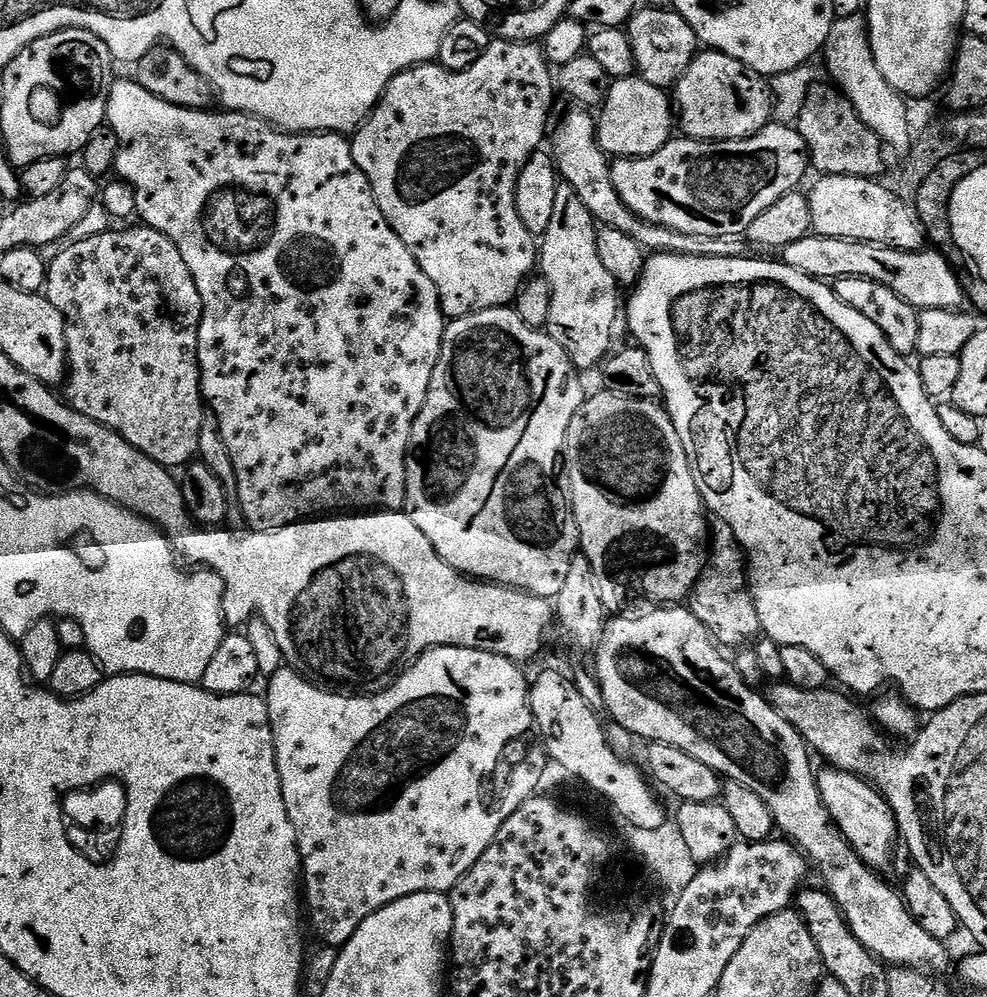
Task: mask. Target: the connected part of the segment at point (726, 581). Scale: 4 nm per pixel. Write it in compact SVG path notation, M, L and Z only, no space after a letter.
M716 520L710 532L710 551L698 582L692 588L690 610L706 626L708 635L717 645L744 646L748 639L761 635L758 610L752 601L752 590L746 571L746 557L736 540L734 530L724 520Z

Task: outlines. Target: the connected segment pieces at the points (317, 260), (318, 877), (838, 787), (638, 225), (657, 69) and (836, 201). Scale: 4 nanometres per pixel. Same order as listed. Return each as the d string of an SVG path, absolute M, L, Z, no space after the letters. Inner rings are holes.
M117 79L113 83L108 95L108 118L106 124L107 127L114 130L114 134L118 134L118 142L120 143L114 169L115 175L120 175L117 177L123 183L135 188L136 210L139 219L144 219L141 221L147 227L166 234L166 238L170 238L170 242L174 242L178 246L178 250L182 254L182 259L186 261L186 266L190 266L190 274L196 280L198 294L204 303L204 313L202 314L202 322L200 323L200 345L198 346L200 390L204 393L204 398L211 415L217 418L222 440L225 442L230 459L234 464L234 470L237 474L238 507L244 518L244 523L249 529L258 532L276 532L280 528L285 528L291 524L298 524L300 521L309 518L319 517L321 514L344 514L349 510L401 511L408 499L406 466L404 463L408 457L410 434L412 433L414 422L426 402L426 394L430 390L430 378L434 374L434 366L440 357L440 347L444 345L444 337L446 335L446 317L443 310L440 309L438 290L434 286L434 282L430 282L430 278L426 278L422 266L418 266L414 254L410 254L410 250L404 245L402 238L398 238L398 234L394 234L394 230L384 221L384 215L382 214L382 210L378 210L378 202L374 198L370 182L366 178L366 174L362 174L362 170L354 162L352 145L343 135L289 134L273 128L266 120L259 120L256 116L248 115L247 112L234 112L231 110L219 110L220 112L208 111L199 108L183 108L177 104L166 102L162 98L150 94L150 90L146 90L140 84L137 84L135 79Z
M431 648L428 652L421 654L421 656L418 657L418 659L415 660L414 663L386 689L386 691L380 692L376 696L347 696L344 694L335 696L335 694L332 693L335 691L325 690L323 687L313 684L312 681L304 679L303 676L299 676L287 666L277 670L277 672L275 672L275 674L267 681L268 692L266 691L266 703L268 706L268 717L270 718L270 726L272 727L272 733L274 734L276 765L278 766L278 774L280 775L280 781L282 782L282 798L286 802L286 810L288 811L287 823L291 824L292 829L296 832L296 845L300 851L300 862L302 865L302 896L306 901L306 916L307 919L308 916L312 919L312 928L316 931L317 938L325 940L333 950L343 948L344 943L354 934L354 930L358 930L358 926L362 926L362 922L366 922L366 918L370 918L370 914L382 910L390 902L401 900L410 894L422 894L423 892L451 893L453 886L476 865L478 858L482 858L482 854L486 854L488 847L496 840L496 835L498 834L502 820L499 815L496 817L494 814L496 812L492 810L500 810L501 808L504 808L503 810L511 810L519 808L523 801L529 799L529 797L537 791L536 783L540 780L540 767L542 767L543 764L546 764L546 753L543 747L538 743L538 736L534 731L534 721L532 719L532 709L530 707L530 680L527 680L527 678L524 677L524 672L520 668L523 667L521 667L521 665L515 660L507 660L498 654L490 654L489 652L483 652L482 650L474 650L473 648ZM516 734L518 734L520 740L526 742L528 762L524 762L524 764L514 772L514 776L510 778L510 782L504 784L504 794L498 794L496 798L488 798L487 808L481 801L480 775L491 769L492 765L496 763L496 758L499 756L500 749L503 748L504 742L512 739L512 736L516 736Z
M831 766L816 772L816 785L832 824L851 844L853 851L873 870L886 867L892 843L898 840L896 816L888 801L868 781Z
M572 110L576 112L572 112L568 117L565 118L564 121L561 122L560 125L555 125L554 135L551 137L552 140L552 148L550 147L551 155L554 157L556 161L556 171L558 173L559 179L563 181L563 183L569 184L570 186L574 186L574 190L578 194L578 198L582 198L582 203L585 204L586 210L590 210L590 214L593 218L596 219L597 225L613 228L614 230L622 230L622 234L630 234L630 238L634 238L634 242L638 242L641 248L645 250L651 250L653 253L659 254L661 252L675 252L677 256L742 256L745 255L746 249L740 245L740 242L733 243L729 237L726 236L691 236L690 234L682 234L678 230L670 230L669 228L663 228L661 224L650 224L647 220L642 220L640 217L636 216L628 207L626 206L626 202L622 202L622 198L618 194L618 190L614 186L614 182L612 181L612 169L610 167L609 157L604 155L604 151L600 149L600 141L596 138L596 125L597 121L594 119L593 113L588 110Z
M637 9L626 24L628 41L634 50L637 75L665 90L675 87L698 52L698 41L690 24L673 9Z
M821 175L819 179L812 192L807 193L815 235L883 244L903 252L919 252L925 247L924 226L915 207L907 199L892 196L890 189L866 176Z

